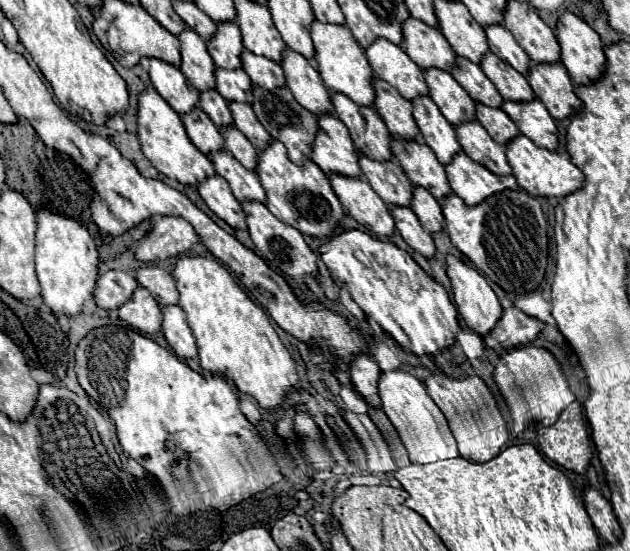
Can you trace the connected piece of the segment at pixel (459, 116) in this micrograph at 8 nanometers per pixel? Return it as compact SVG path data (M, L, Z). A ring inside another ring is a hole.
M430 67L424 69L424 79L428 85L428 95L452 125L472 121L476 117L476 103L448 71Z

